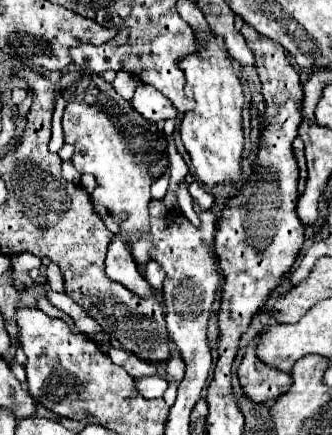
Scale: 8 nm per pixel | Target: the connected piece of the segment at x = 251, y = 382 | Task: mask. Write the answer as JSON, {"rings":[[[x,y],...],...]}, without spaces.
{"rings":[[[255,342],[247,346],[247,354],[243,356],[237,376],[243,394],[255,404],[275,400],[277,396],[281,396],[285,390],[291,388],[291,376],[287,372],[269,368],[255,356]]]}

